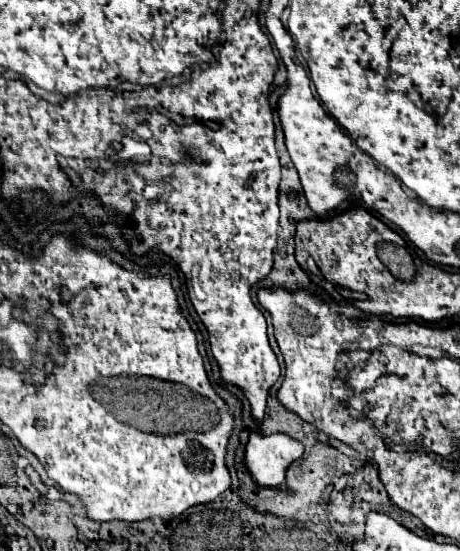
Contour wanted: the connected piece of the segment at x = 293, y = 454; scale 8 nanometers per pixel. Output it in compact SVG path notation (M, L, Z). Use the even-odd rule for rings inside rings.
M251 433L245 445L245 469L259 487L287 489L285 473L289 465L303 455L305 447L283 433Z

